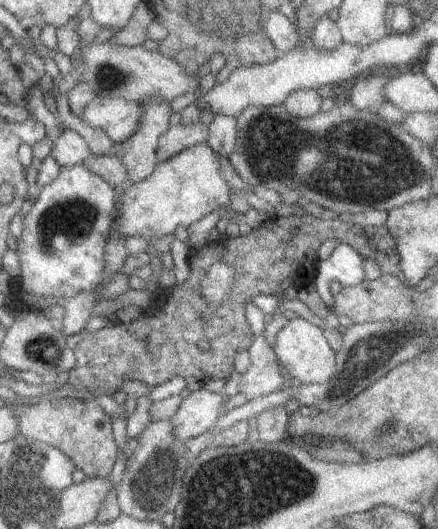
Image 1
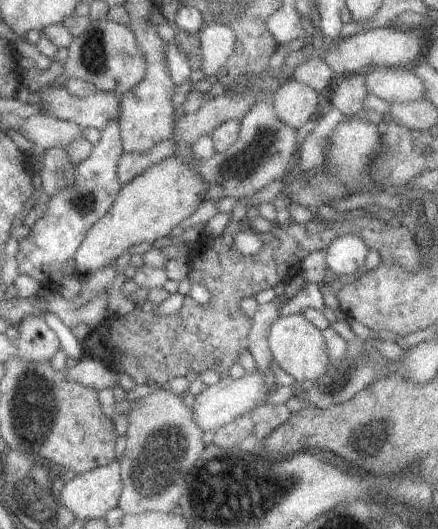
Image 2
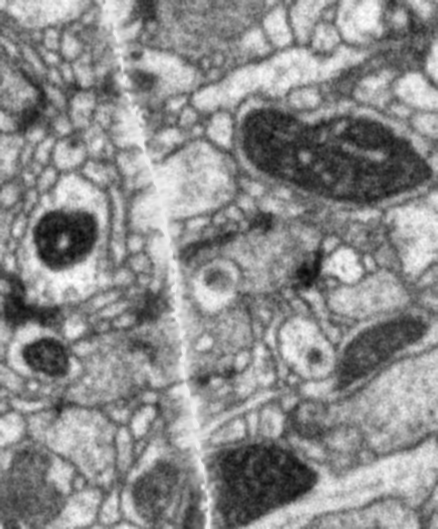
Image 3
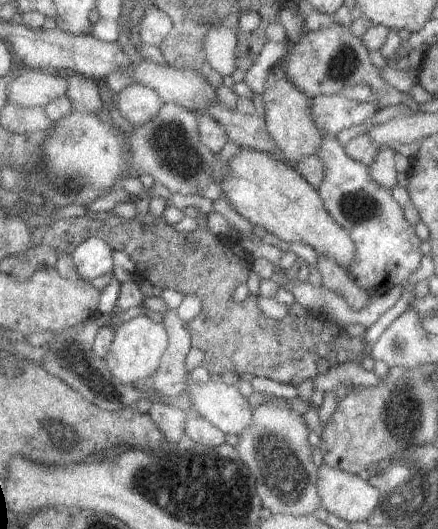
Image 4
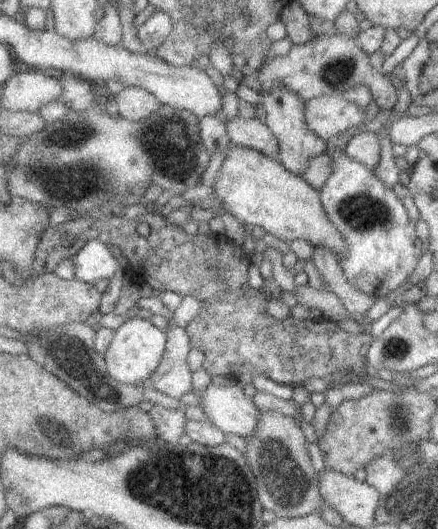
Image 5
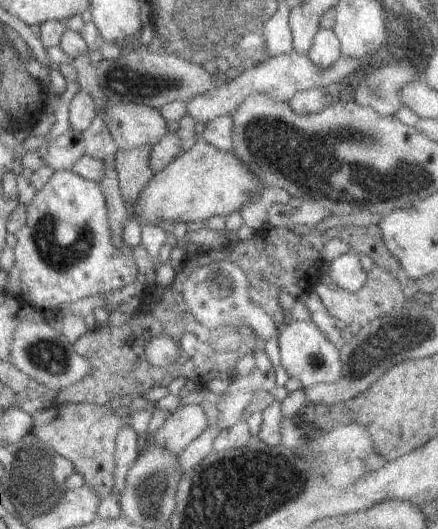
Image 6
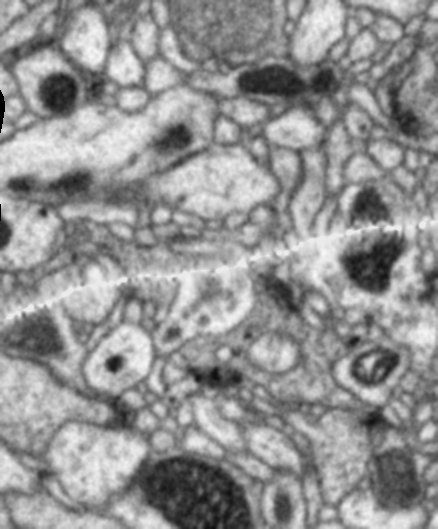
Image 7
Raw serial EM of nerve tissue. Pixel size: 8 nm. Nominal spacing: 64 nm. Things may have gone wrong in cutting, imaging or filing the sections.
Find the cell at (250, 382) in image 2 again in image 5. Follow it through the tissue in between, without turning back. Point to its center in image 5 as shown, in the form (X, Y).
(230, 409)

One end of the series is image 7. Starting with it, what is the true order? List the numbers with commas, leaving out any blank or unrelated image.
7, 6, 3, 1, 5, 4, 2

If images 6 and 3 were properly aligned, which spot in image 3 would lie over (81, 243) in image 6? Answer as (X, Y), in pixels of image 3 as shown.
(82, 247)

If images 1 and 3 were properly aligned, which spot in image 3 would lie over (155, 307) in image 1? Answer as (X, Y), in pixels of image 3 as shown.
(158, 311)

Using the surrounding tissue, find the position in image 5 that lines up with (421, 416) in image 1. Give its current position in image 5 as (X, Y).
(16, 416)

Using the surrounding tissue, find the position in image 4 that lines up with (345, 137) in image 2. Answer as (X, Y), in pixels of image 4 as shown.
(92, 137)

